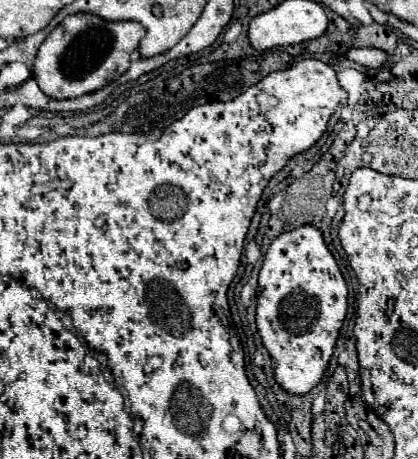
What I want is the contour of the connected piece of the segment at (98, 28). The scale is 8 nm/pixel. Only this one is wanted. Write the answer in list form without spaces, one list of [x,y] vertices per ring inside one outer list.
[[[72,14],[42,42],[34,62],[34,78],[40,90],[56,100],[94,92],[116,80],[118,72],[124,74],[128,70],[130,54],[138,48],[144,34],[144,26],[136,20],[108,22],[94,14]]]

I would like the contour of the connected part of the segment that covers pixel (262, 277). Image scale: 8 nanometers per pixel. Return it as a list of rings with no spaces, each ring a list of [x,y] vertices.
[[[316,226],[282,232],[270,244],[258,274],[256,328],[276,362],[274,380],[286,392],[308,394],[320,384],[346,318],[347,300],[347,284]]]

